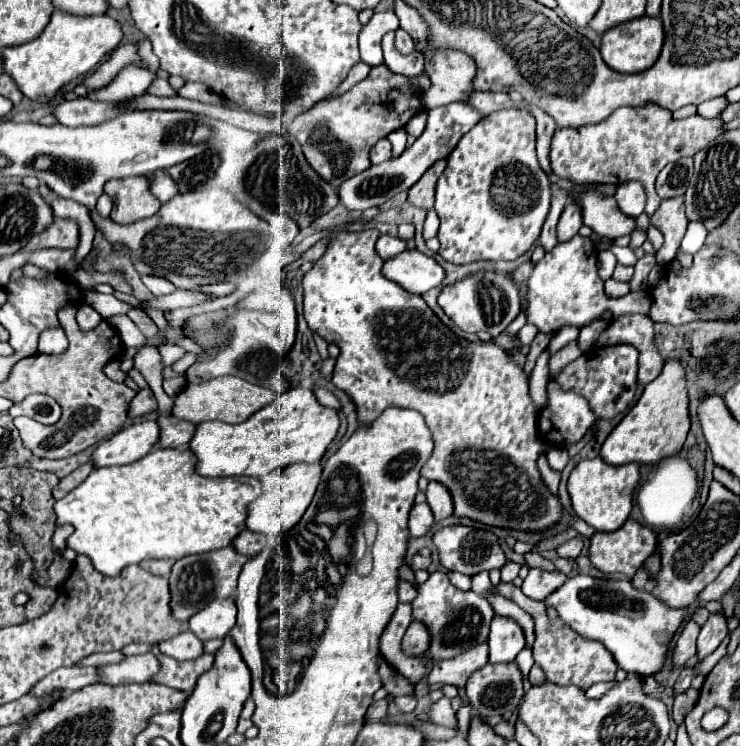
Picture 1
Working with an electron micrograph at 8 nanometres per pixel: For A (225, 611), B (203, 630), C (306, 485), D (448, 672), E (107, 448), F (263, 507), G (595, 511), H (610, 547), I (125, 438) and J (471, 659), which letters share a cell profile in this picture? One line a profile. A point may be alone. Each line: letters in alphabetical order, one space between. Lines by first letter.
A B
C F
D J
E I
G
H

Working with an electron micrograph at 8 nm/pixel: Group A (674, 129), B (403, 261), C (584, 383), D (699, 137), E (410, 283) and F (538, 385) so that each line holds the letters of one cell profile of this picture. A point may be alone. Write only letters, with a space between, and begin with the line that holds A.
A D
B E
C
F

